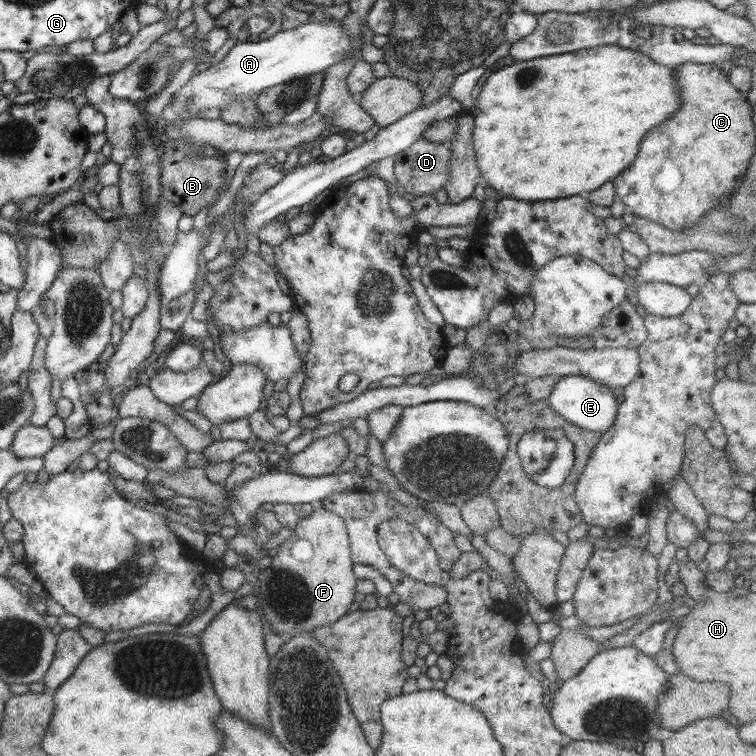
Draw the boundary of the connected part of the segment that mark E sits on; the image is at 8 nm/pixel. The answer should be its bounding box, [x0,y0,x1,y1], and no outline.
[546,375,618,432]

